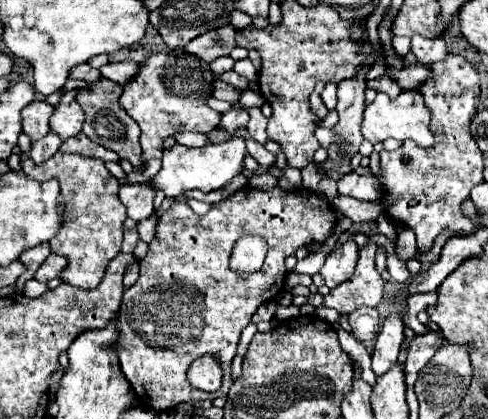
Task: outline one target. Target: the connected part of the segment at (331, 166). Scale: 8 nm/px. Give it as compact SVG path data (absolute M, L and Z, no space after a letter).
M367 63L365 67L359 67L357 69L357 75L353 79L343 79L337 87L337 97L339 97L339 103L337 103L337 113L339 113L339 123L333 127L333 131L339 135L339 139L335 141L335 145L329 147L329 161L321 163L325 167L325 173L331 177L331 179L341 179L341 175L347 175L351 173L351 157L359 151L359 145L363 141L363 135L361 135L361 119L363 119L363 111L365 111L365 89L367 89L367 73L371 71L371 65Z

